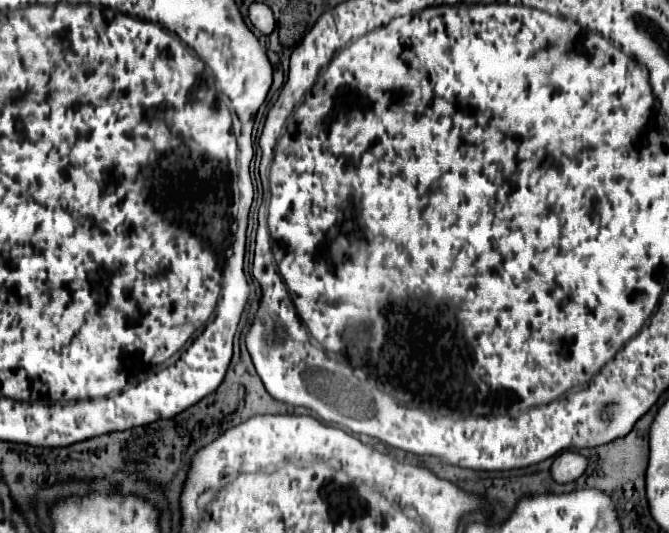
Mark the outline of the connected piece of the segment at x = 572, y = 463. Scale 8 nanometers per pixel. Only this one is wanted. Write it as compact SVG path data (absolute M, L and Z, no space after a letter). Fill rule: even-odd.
M563 452L561 456L557 456L557 460L553 462L553 480L565 484L565 482L573 482L579 476L585 474L589 460L577 452Z

